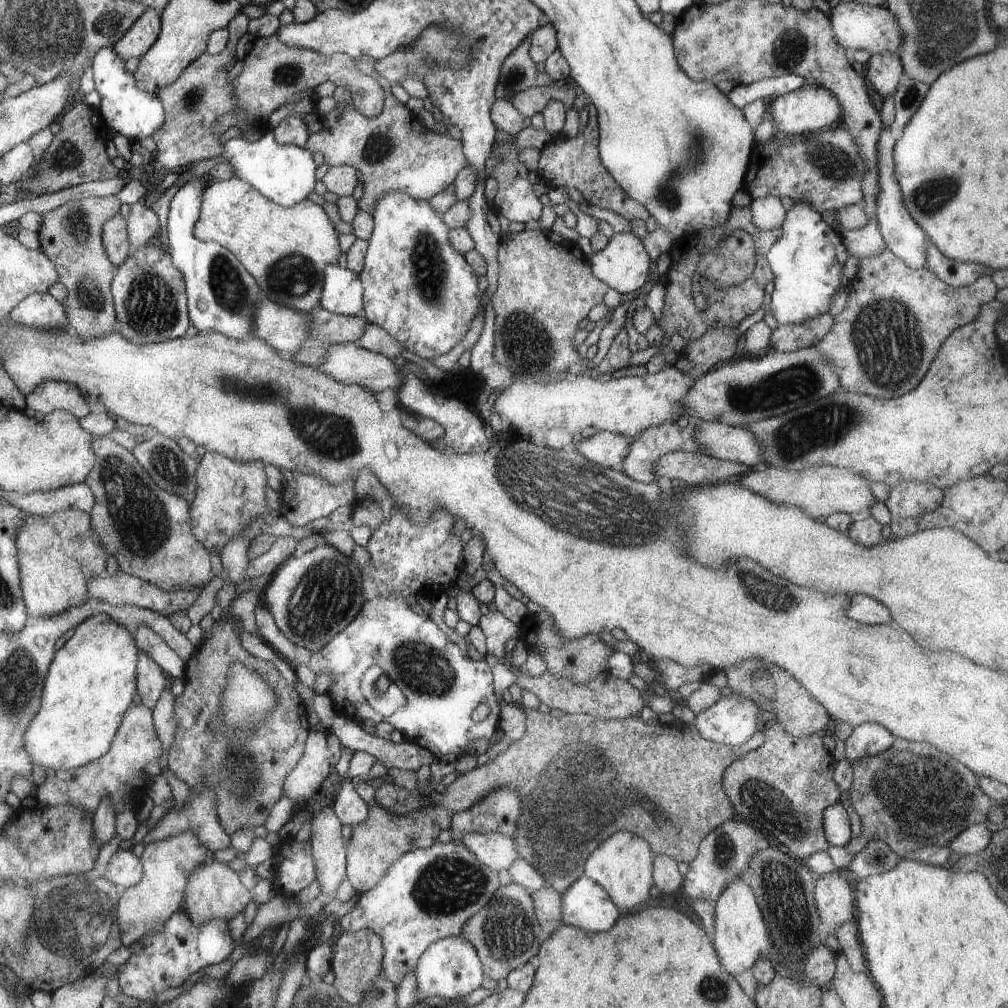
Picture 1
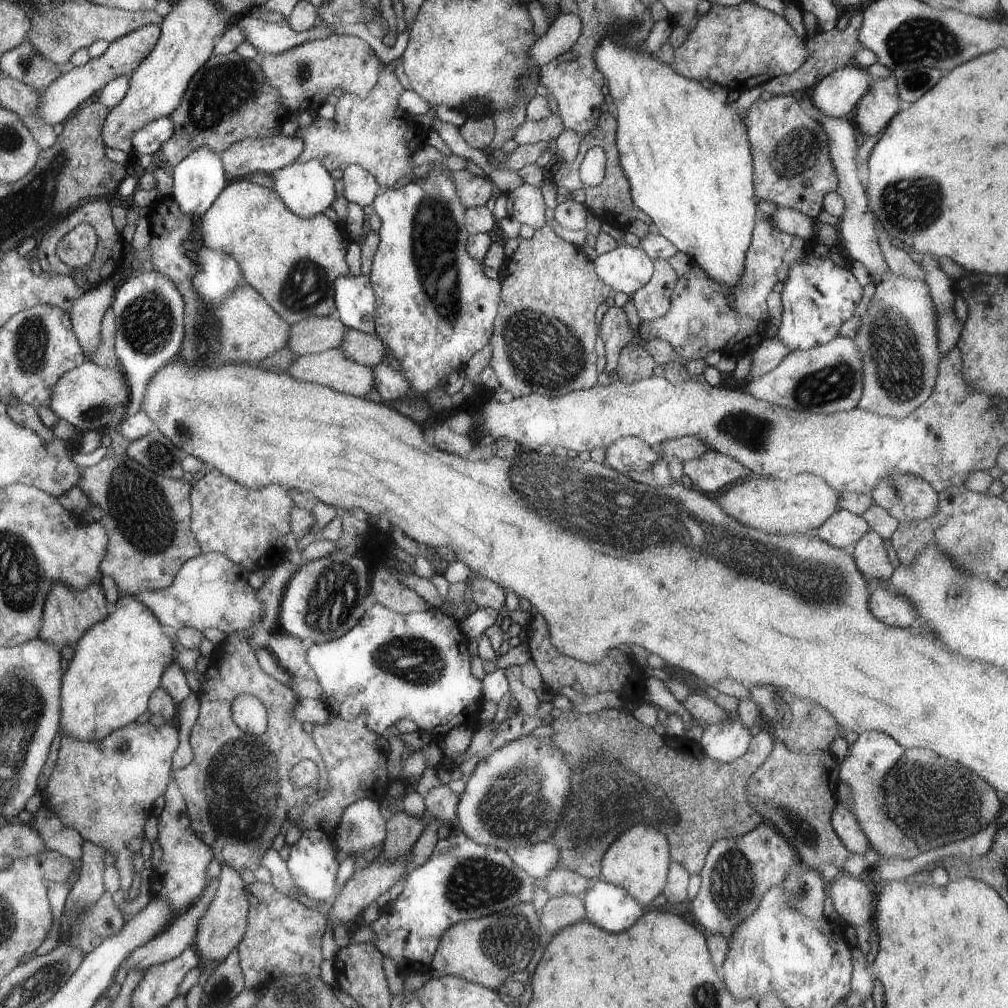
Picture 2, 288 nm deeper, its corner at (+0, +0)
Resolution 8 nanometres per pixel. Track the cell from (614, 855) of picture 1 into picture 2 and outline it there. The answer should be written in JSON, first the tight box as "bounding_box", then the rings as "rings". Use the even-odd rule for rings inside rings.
{"bounding_box":[601,824,671,906],"rings":[[[637,824],[623,832],[603,854],[601,860],[601,880],[621,886],[633,896],[641,906],[649,906],[665,888],[667,872],[671,864],[669,840],[657,828]]]}

